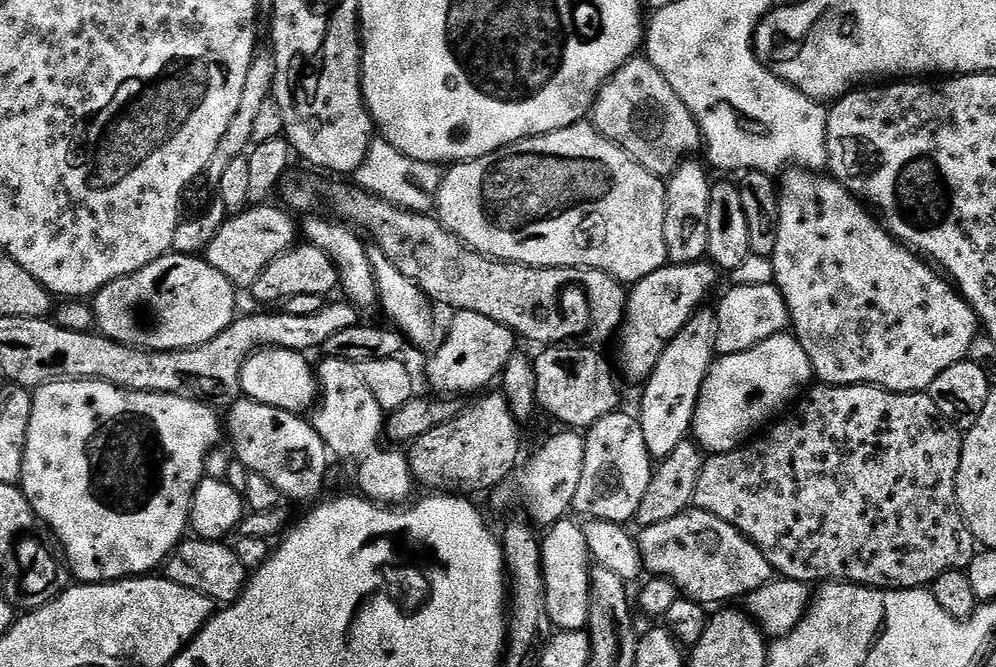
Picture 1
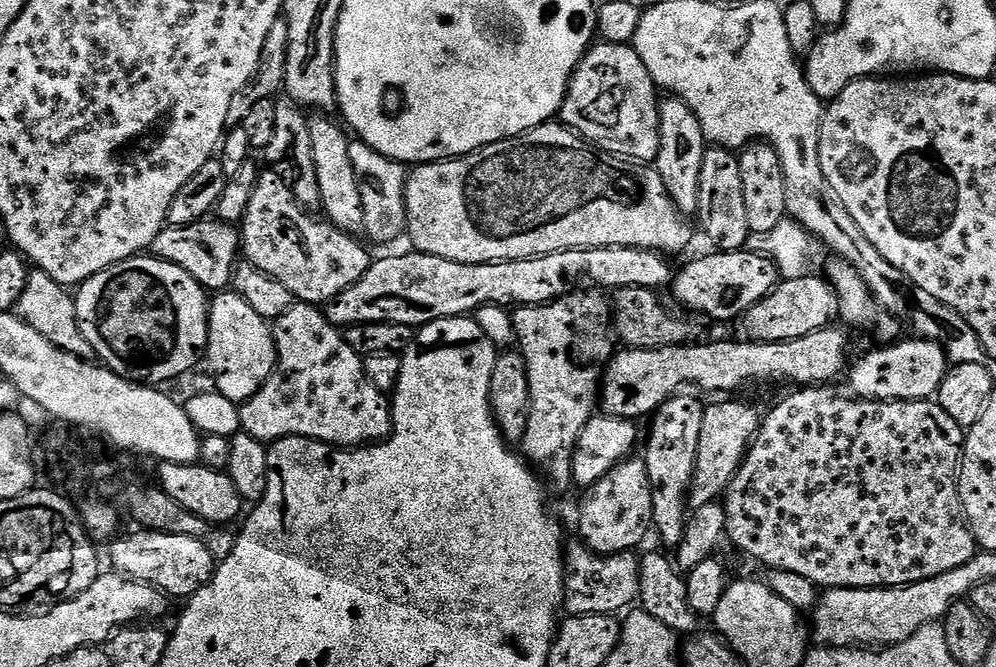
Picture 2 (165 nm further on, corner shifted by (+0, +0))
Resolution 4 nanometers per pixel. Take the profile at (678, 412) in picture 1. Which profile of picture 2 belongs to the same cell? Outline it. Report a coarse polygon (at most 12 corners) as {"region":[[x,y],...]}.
{"region":[[671,396],[642,459],[652,528],[679,545],[703,403]]}

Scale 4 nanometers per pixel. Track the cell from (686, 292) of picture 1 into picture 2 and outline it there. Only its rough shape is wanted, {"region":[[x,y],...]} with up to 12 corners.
{"region":[[709,251],[675,273],[675,303],[743,317],[780,283],[770,258]]}

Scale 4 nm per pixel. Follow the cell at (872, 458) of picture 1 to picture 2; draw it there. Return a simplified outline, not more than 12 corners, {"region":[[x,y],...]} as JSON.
{"region":[[792,390],[722,497],[727,539],[829,588],[978,545],[932,400]]}

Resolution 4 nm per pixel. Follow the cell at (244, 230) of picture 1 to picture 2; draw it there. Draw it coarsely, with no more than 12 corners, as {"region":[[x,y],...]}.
{"region":[[237,225],[166,226],[150,252],[215,294],[242,256]]}

